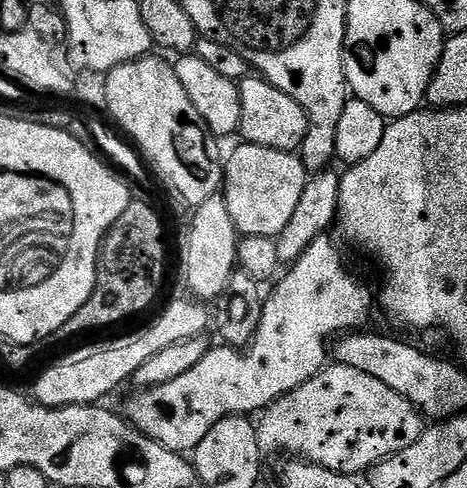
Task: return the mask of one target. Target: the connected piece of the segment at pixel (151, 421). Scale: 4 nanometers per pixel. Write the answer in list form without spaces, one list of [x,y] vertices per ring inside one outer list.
[[[322,234],[314,242],[310,242],[306,254],[302,254],[302,258],[298,258],[298,262],[291,264],[275,281],[276,289],[267,293],[262,322],[247,348],[209,347],[202,362],[198,362],[194,370],[182,374],[182,378],[174,378],[165,384],[137,391],[137,396],[129,402],[128,412],[126,411],[131,427],[143,436],[157,440],[162,447],[169,448],[172,452],[191,453],[198,442],[202,442],[202,438],[210,434],[214,425],[222,422],[222,418],[253,414],[256,411],[259,413],[279,396],[284,396],[290,390],[302,386],[302,382],[318,375],[329,363],[329,341],[337,334],[367,329],[368,319],[372,316],[372,304],[374,308],[373,289],[371,292],[362,281],[355,280],[348,273],[344,256],[336,249],[336,244],[330,237],[331,235]]]

